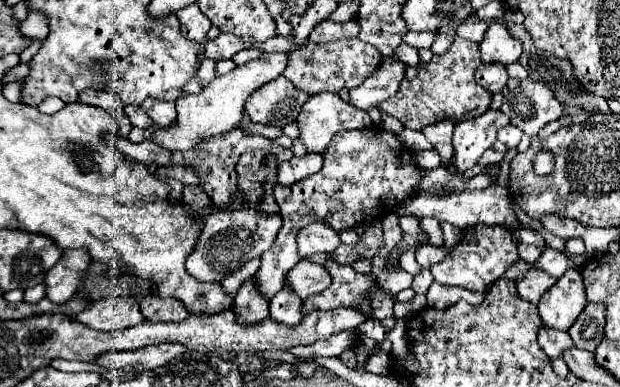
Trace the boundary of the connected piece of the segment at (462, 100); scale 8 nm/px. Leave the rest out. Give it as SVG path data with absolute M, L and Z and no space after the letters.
M455 35L451 47L443 55L433 57L427 65L419 65L417 79L413 81L403 79L397 95L381 103L379 109L397 117L409 129L423 129L441 119L451 119L459 123L459 121L477 117L489 109L491 97L493 97L473 79L475 69L481 64L479 43L467 41Z

